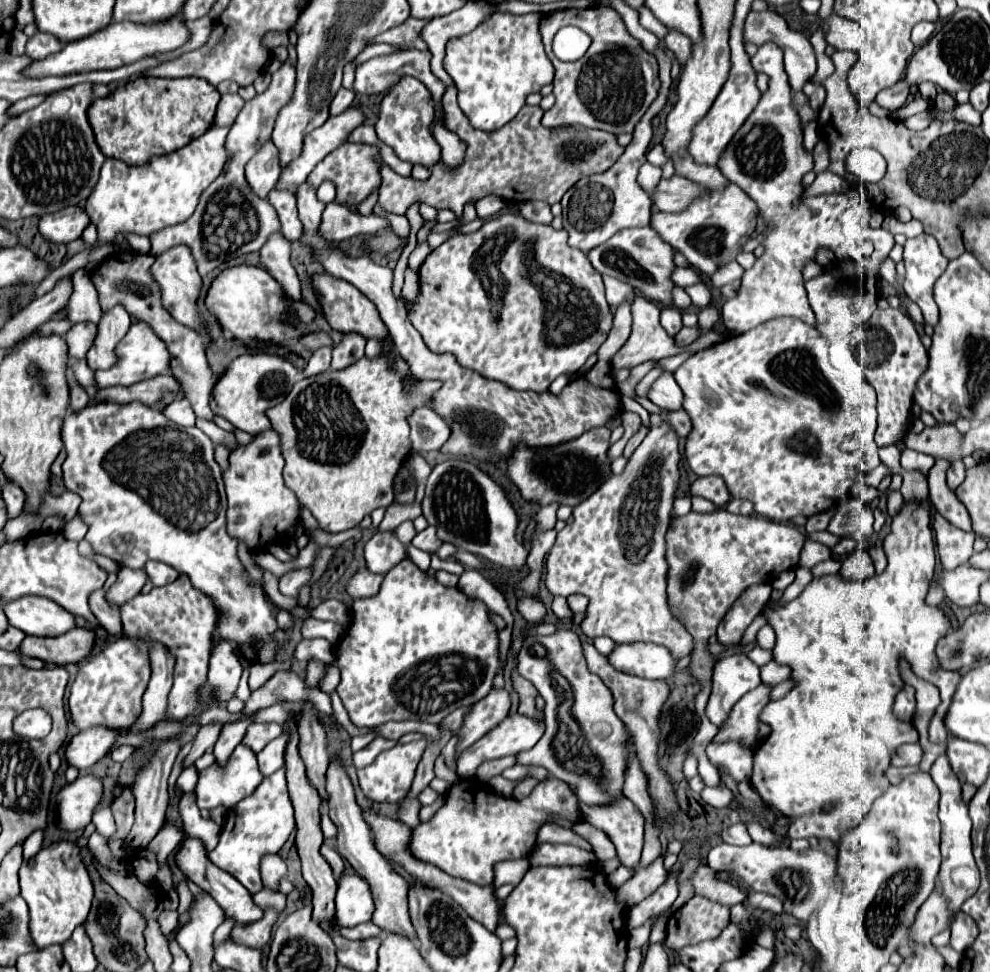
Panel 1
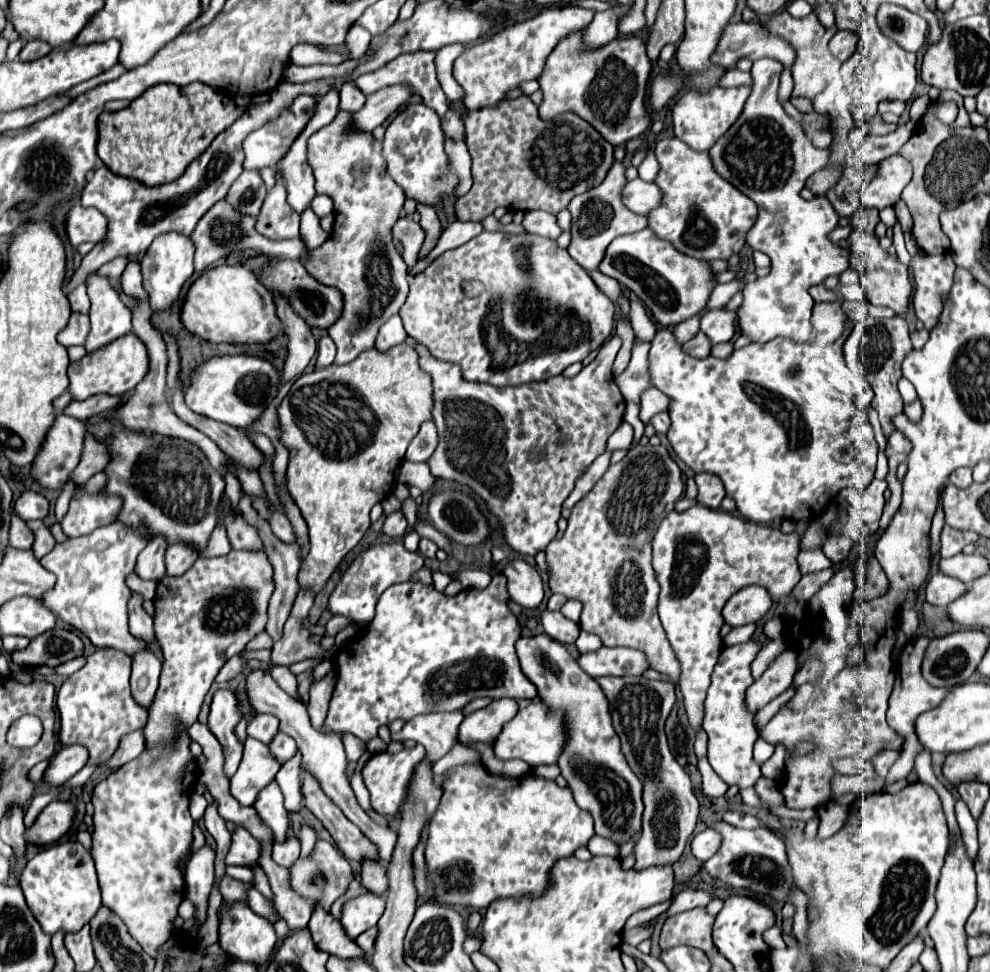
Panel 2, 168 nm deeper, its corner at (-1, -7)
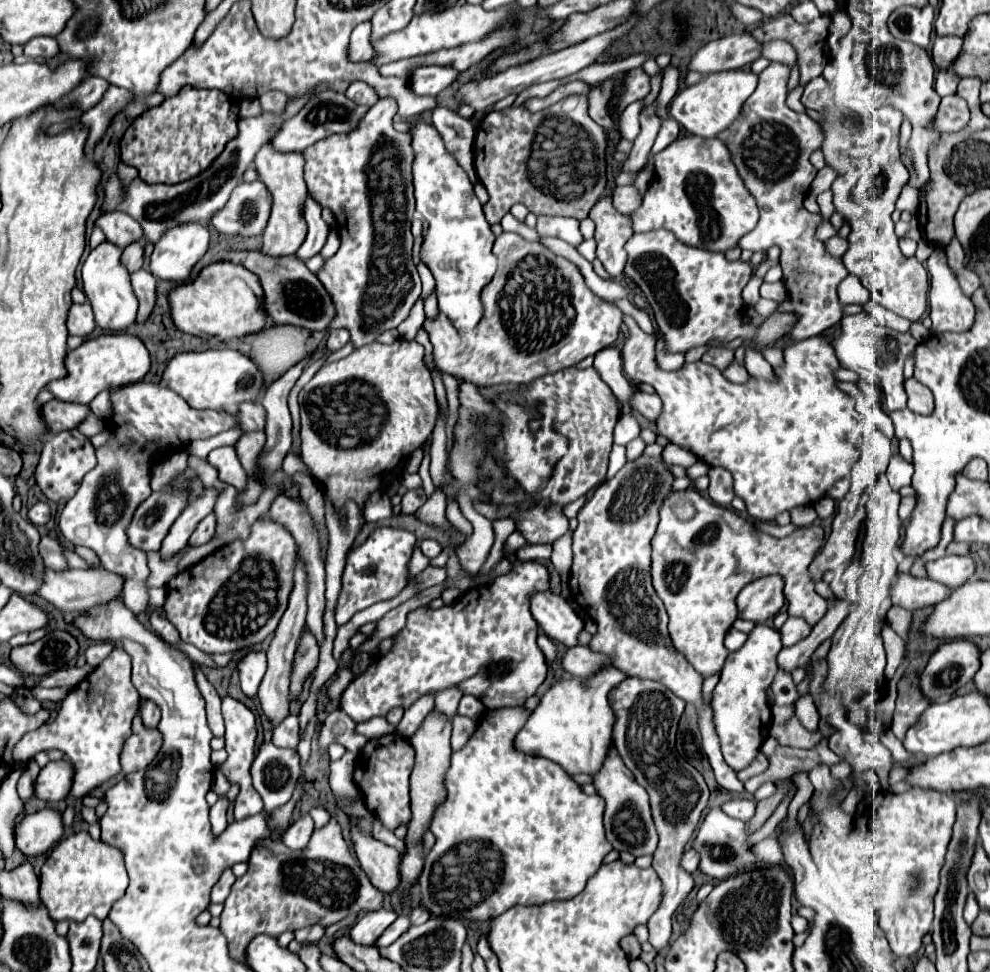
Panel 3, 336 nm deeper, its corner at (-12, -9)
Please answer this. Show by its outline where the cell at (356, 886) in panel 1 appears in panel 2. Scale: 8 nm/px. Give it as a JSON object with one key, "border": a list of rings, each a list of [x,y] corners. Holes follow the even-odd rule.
{"border":[[[364,892],[360,898],[350,900],[344,906],[340,922],[342,922],[344,930],[346,930],[346,934],[354,940],[364,930],[376,926],[380,916],[382,916],[382,912],[384,912],[384,898]]]}

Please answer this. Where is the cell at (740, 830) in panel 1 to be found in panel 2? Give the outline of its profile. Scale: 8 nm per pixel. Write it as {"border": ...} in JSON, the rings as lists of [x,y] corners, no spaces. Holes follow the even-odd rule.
{"border":[[[706,828],[698,834],[694,834],[694,838],[690,842],[690,852],[698,862],[706,862],[718,850],[718,846],[720,846],[720,836],[714,830]]]}

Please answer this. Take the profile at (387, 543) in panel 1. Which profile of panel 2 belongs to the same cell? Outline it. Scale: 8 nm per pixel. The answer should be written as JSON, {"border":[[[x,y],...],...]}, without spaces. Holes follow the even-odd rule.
{"border":[[[396,510],[396,512],[392,512],[392,514],[386,516],[382,532],[384,532],[386,536],[402,536],[404,530],[406,530],[406,526],[408,526],[408,522],[406,522],[402,510]]]}

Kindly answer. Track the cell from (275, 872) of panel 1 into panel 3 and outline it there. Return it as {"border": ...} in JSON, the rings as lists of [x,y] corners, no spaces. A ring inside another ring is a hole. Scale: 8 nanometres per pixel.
{"border":[[[301,816],[285,832],[283,844],[287,848],[291,848],[291,850],[303,850],[309,844],[311,834],[313,834],[313,820],[311,820],[311,816]]]}

